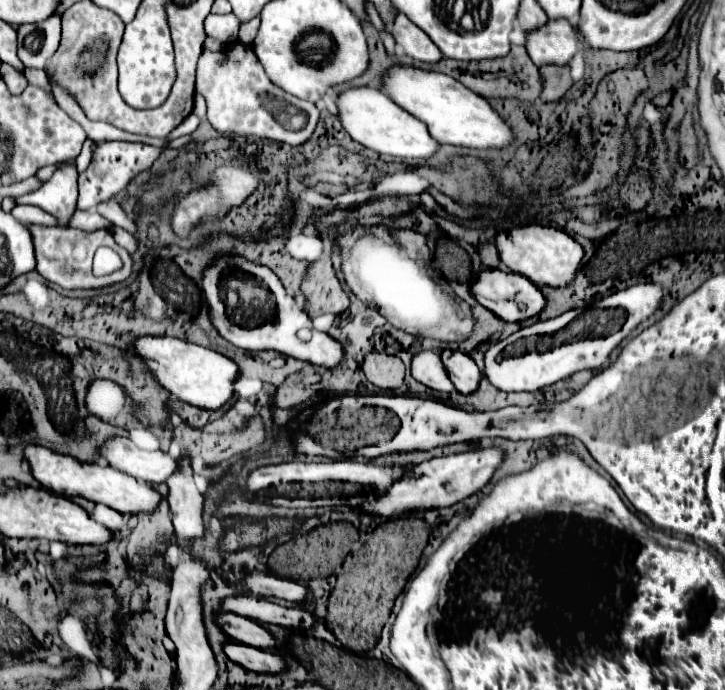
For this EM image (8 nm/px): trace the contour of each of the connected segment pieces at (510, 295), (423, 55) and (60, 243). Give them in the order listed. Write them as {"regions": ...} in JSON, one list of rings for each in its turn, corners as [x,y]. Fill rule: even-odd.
{"regions":[[[[484,270],[484,272],[480,272],[478,280],[472,284],[470,290],[472,290],[472,296],[484,308],[494,312],[504,322],[530,320],[530,318],[538,316],[546,306],[546,298],[544,298],[544,294],[540,292],[538,286],[534,286],[528,278],[514,274],[514,272],[506,272],[506,270]]],[[[398,14],[396,22],[394,22],[394,28],[392,28],[392,36],[406,50],[406,54],[410,58],[416,58],[420,62],[434,64],[442,56],[440,48],[428,38],[428,34],[424,34],[424,30],[420,30],[404,14]]],[[[28,226],[28,230],[32,232],[32,238],[34,238],[34,248],[36,248],[36,270],[40,272],[40,276],[44,276],[48,282],[52,284],[58,284],[66,290],[100,290],[100,288],[108,288],[108,286],[114,286],[114,284],[120,284],[124,282],[126,278],[130,278],[132,274],[132,256],[114,242],[112,238],[112,232],[110,230],[96,230],[96,232],[84,232],[84,230],[78,230],[78,228],[48,228],[48,226]],[[100,246],[110,246],[114,248],[124,266],[122,270],[114,272],[114,274],[108,274],[104,278],[96,278],[92,274],[92,256],[96,252],[96,248]]]]}

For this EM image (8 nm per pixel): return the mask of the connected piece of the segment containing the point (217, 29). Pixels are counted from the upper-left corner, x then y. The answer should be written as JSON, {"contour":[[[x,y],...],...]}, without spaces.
{"contour":[[[210,14],[204,22],[206,34],[214,36],[218,40],[222,40],[224,44],[232,44],[232,36],[238,36],[238,28],[240,28],[240,20],[236,14],[224,14],[224,16],[216,16]]]}

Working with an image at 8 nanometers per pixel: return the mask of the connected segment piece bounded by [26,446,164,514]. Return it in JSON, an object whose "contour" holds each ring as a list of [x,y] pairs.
{"contour":[[[28,446],[26,460],[30,464],[30,472],[34,474],[34,478],[42,486],[46,486],[50,492],[58,492],[64,496],[84,496],[84,498],[104,504],[120,514],[140,514],[140,512],[152,514],[154,510],[158,510],[160,502],[164,500],[164,496],[150,484],[136,480],[120,470],[114,470],[112,466],[80,464],[78,460],[74,460],[70,456],[56,454],[44,446]]]}

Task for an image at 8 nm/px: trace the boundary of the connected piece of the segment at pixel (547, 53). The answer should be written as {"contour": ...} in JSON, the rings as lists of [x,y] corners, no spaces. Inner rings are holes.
{"contour":[[[550,20],[548,26],[526,34],[526,40],[526,50],[538,66],[548,62],[566,66],[578,52],[576,30],[568,20]]]}

